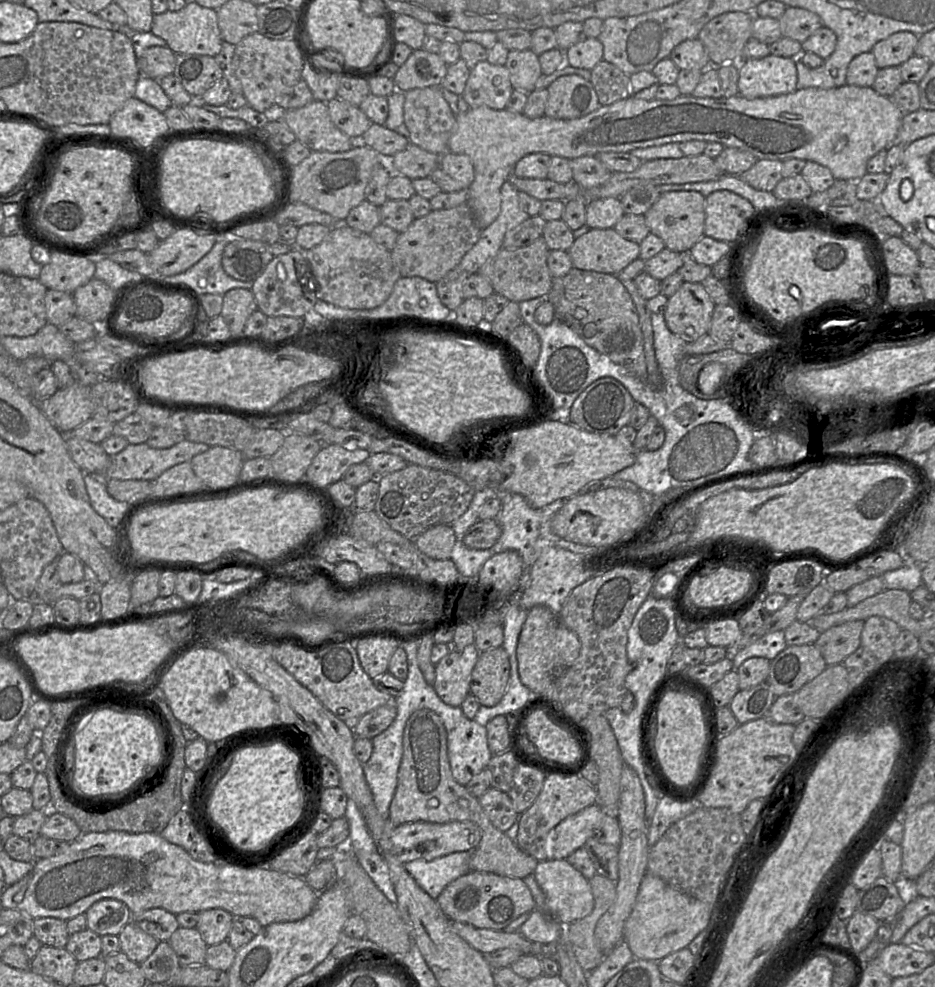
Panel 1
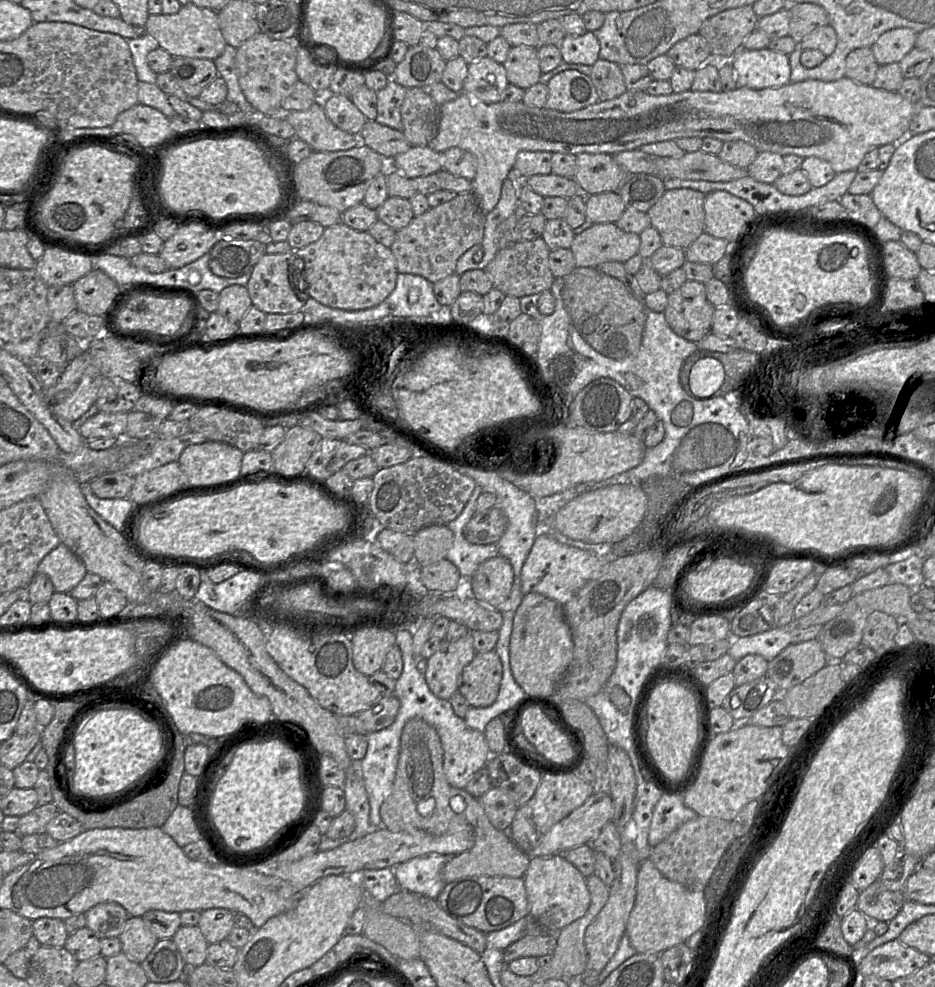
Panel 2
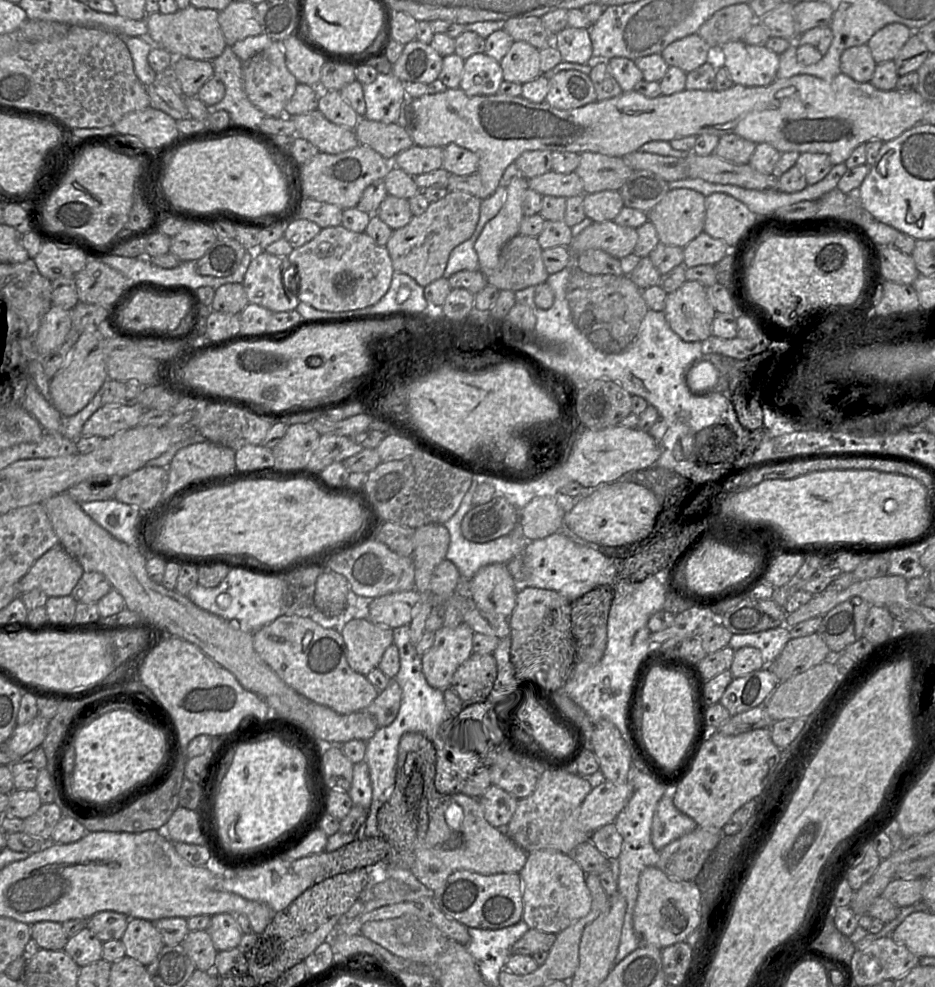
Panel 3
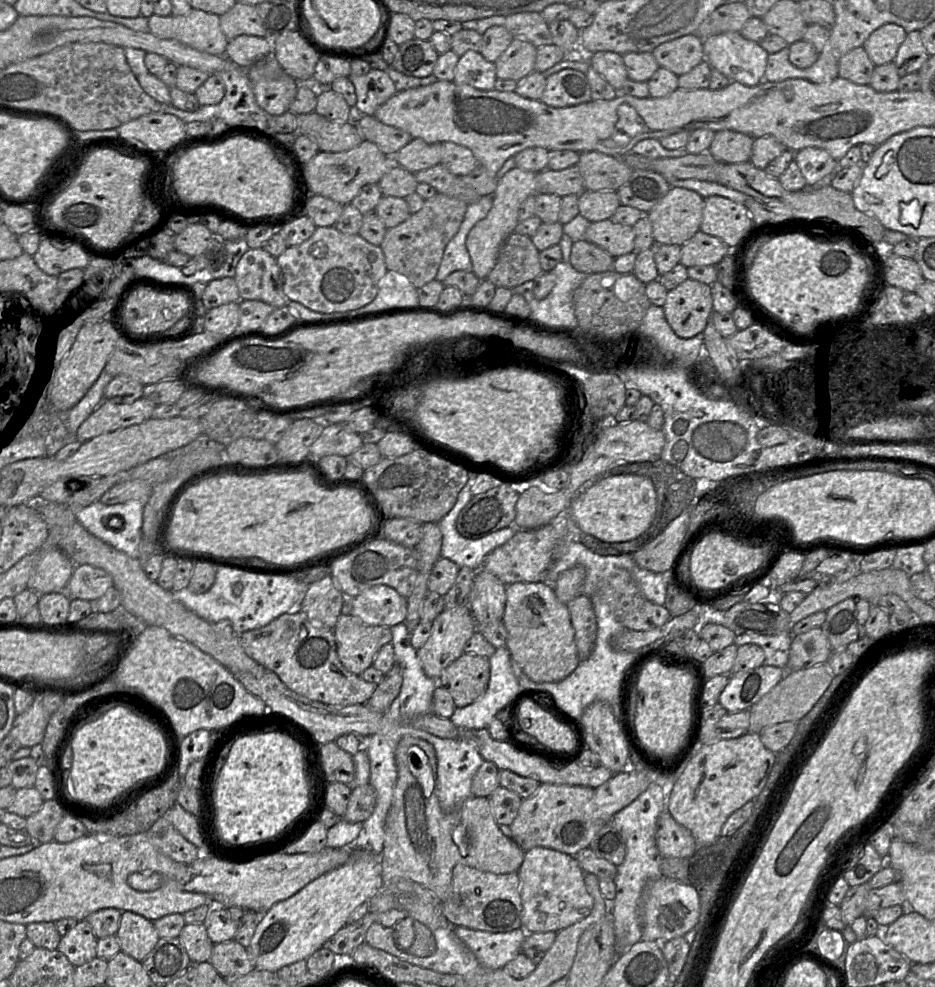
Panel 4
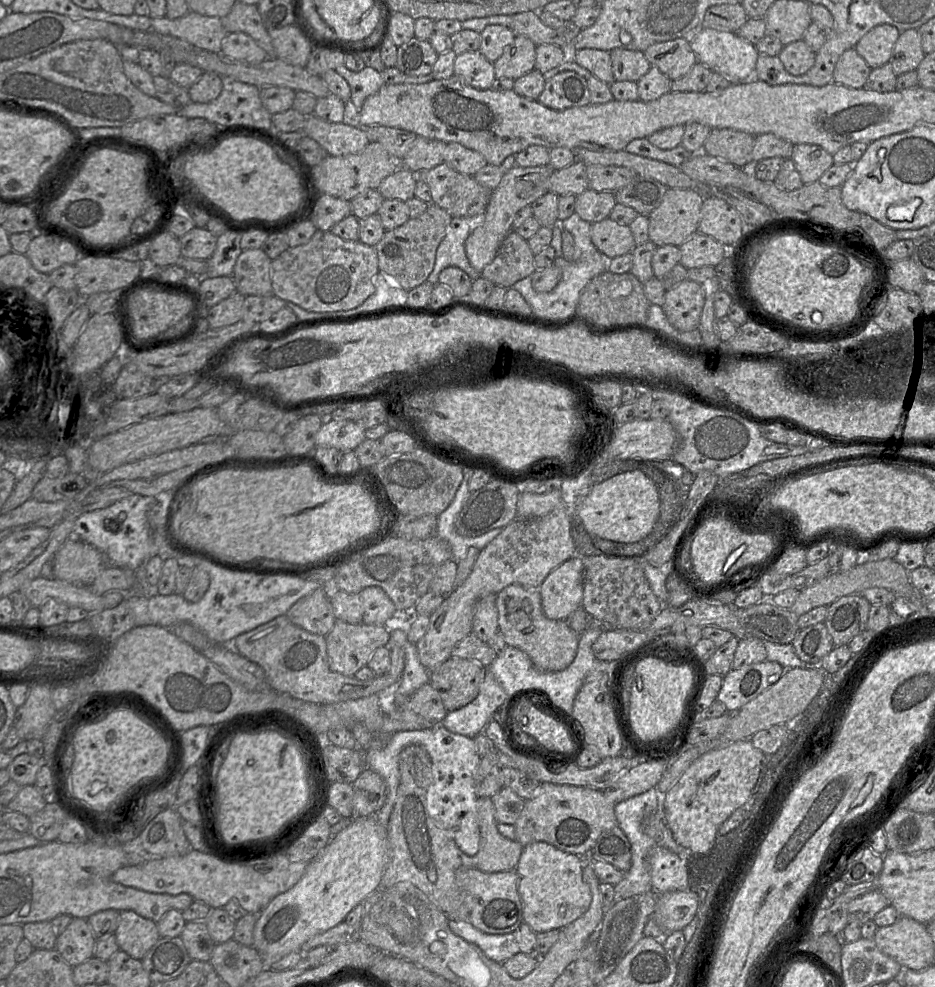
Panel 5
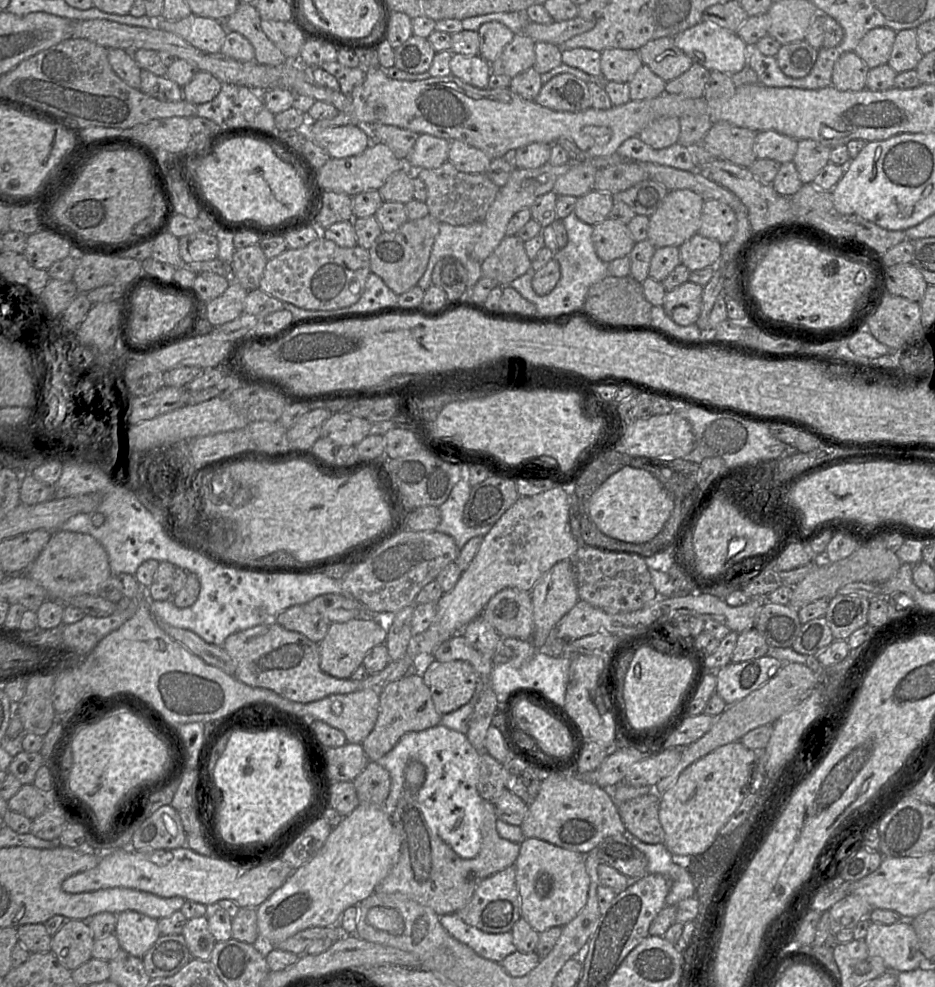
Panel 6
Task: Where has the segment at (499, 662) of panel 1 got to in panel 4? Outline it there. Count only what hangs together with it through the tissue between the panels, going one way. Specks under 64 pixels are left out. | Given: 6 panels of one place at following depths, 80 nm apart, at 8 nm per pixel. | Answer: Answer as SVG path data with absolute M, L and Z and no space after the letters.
M464 653L442 671L438 685L449 691L457 708L463 708L484 695L489 679L489 658Z

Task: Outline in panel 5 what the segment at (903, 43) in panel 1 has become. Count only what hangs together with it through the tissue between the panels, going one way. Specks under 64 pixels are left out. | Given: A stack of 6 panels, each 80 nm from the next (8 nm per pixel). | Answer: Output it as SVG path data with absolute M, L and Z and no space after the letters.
M878 25L860 39L855 50L871 69L881 67L890 63L901 32L892 25Z

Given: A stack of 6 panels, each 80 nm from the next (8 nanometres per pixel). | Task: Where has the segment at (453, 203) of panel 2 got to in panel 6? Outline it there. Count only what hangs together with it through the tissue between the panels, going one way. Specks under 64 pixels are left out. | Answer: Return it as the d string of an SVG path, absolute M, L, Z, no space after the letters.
M428 214L420 219L408 220L393 232L382 232L368 250L371 272L379 276L396 295L415 287L427 268L440 223Z

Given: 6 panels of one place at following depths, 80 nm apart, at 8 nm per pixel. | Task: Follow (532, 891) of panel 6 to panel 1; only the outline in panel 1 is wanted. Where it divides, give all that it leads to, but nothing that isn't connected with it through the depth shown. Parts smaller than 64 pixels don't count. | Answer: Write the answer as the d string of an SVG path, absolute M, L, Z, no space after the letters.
M566 859L539 861L534 876L545 894L545 912L562 926L588 916L594 908L589 880Z

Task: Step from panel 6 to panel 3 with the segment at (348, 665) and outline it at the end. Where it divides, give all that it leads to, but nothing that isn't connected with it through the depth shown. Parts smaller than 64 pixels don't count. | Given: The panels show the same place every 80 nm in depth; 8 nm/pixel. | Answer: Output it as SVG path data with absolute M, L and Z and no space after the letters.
M346 613L340 633L346 646L346 659L352 670L367 676L378 668L385 650L393 643L393 629L367 618Z

